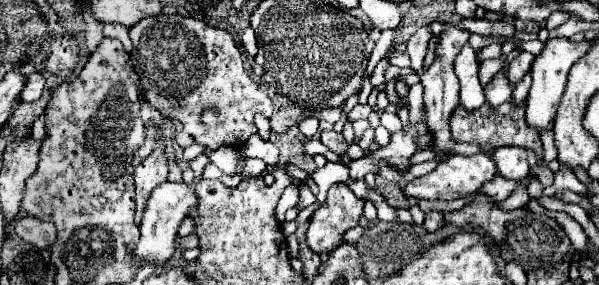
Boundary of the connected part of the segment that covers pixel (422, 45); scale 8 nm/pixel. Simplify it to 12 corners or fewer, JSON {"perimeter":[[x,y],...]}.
{"perimeter":[[420,27],[410,39],[406,53],[410,69],[422,67],[432,33]]}

